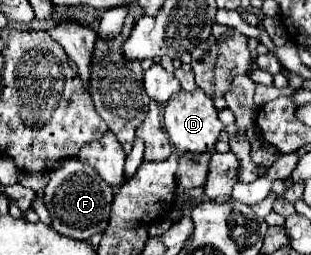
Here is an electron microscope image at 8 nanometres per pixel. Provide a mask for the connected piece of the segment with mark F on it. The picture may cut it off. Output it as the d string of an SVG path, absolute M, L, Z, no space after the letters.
M77 157L63 159L51 171L51 179L45 187L45 207L49 207L49 215L53 219L53 229L65 235L69 227L91 227L97 223L109 223L109 211L113 201L113 189L89 167L81 163Z

